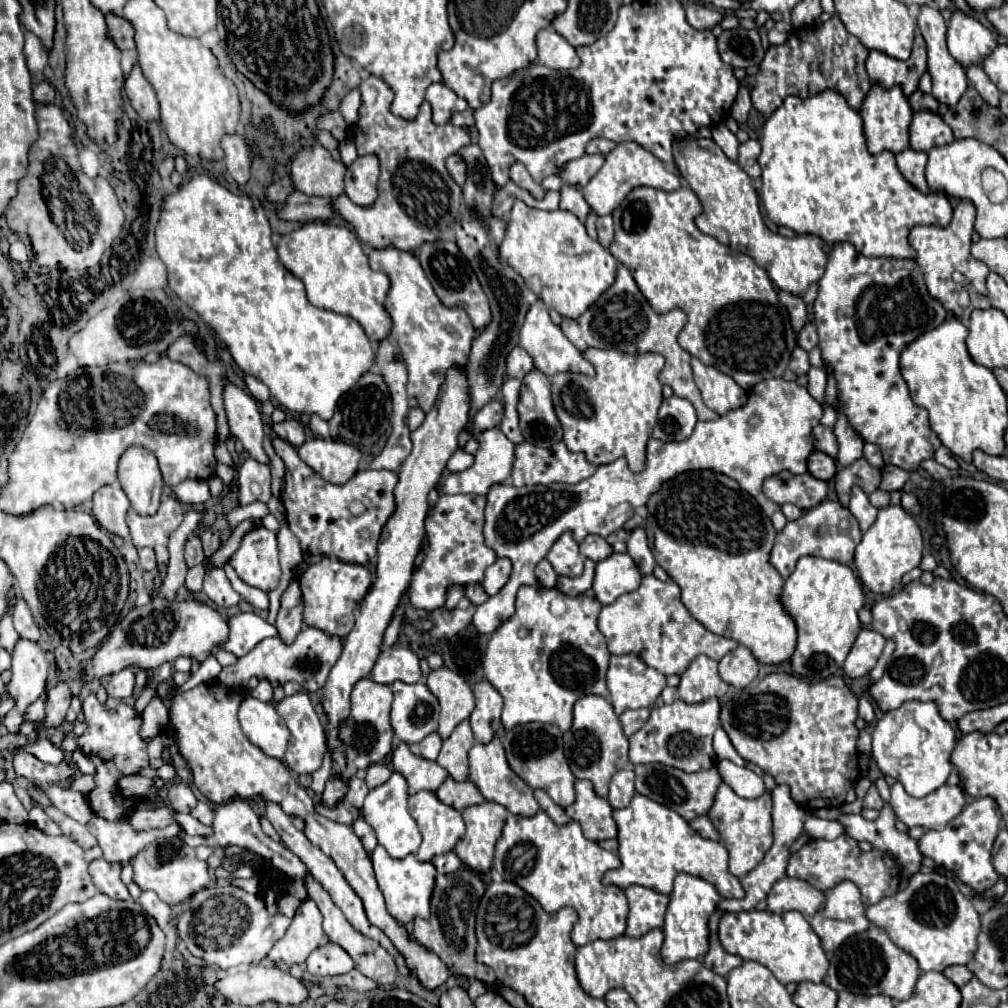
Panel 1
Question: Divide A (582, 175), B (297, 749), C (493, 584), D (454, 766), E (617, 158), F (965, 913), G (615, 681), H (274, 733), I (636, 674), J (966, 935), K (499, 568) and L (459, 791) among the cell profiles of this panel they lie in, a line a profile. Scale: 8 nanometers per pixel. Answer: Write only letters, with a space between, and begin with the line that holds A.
A
B
C K
D
E
F J
G I
H
L

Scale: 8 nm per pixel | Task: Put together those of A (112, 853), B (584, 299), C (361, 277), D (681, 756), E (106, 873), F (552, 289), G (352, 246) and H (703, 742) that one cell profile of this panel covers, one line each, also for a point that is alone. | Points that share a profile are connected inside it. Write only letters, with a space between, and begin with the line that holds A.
A
B F
C G
D H
E

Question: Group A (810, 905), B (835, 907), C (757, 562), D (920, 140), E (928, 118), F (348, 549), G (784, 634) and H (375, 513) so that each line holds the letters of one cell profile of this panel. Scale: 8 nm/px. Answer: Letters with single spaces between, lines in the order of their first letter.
A
B
C G
D E
F H

